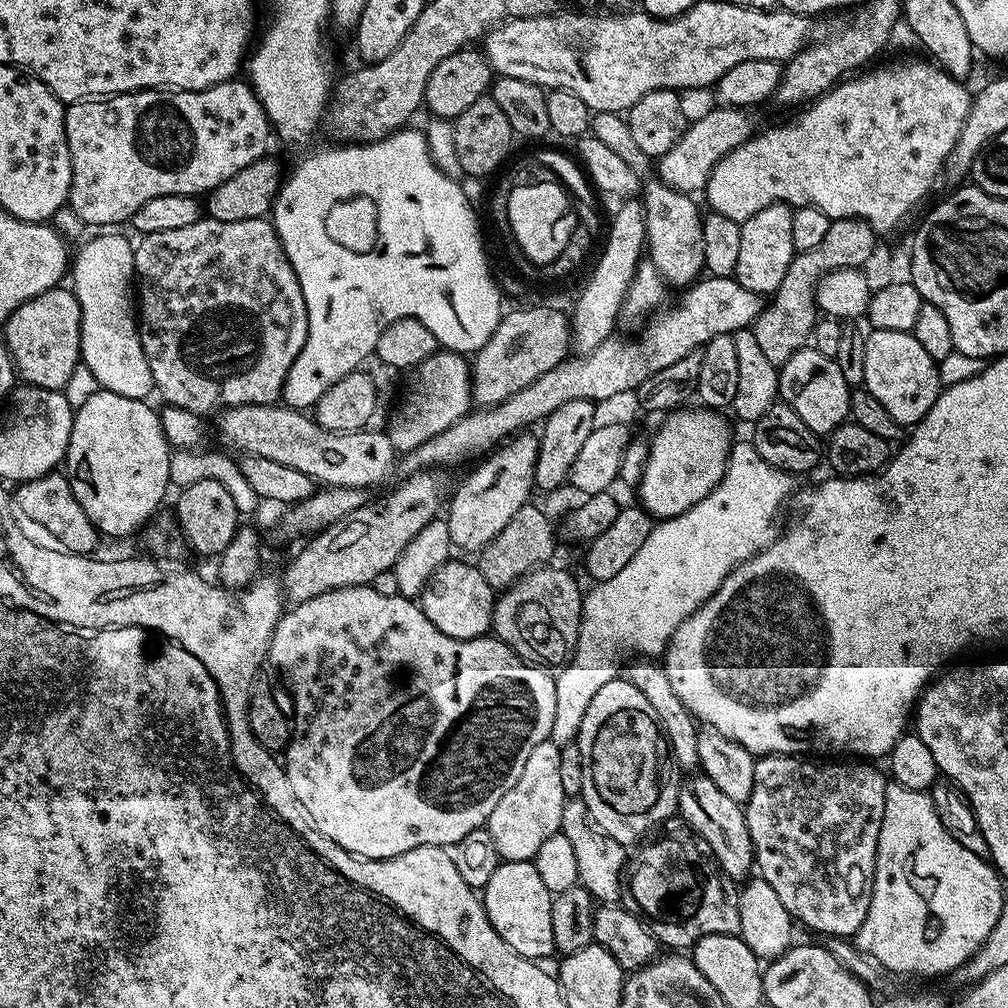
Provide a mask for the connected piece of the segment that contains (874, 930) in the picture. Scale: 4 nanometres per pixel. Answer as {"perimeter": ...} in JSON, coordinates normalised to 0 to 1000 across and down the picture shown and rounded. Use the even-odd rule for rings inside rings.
{"perimeter":[[[882,777],[875,823],[871,823],[863,903],[847,936],[886,966],[947,965],[986,923],[998,891],[992,876],[992,866],[977,850],[958,843],[935,819],[921,786]]]}

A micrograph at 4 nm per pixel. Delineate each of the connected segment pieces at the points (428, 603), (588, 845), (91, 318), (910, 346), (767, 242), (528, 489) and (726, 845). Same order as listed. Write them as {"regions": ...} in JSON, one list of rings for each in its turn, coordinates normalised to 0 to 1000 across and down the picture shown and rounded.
{"regions":[[[[453,554],[444,555],[423,577],[415,592],[417,603],[446,633],[469,635],[475,631],[485,630],[488,621],[488,606],[492,600],[490,584],[478,573],[471,559],[463,560]]],[[[563,792],[560,795],[558,804],[558,815],[556,824],[565,834],[565,840],[569,843],[569,852],[573,855],[573,877],[583,884],[587,892],[599,899],[607,899],[617,889],[617,870],[621,865],[620,838],[614,837],[593,815],[589,808],[581,800],[578,792]]],[[[107,228],[104,234],[95,234],[92,238],[84,237],[79,251],[74,251],[69,262],[69,285],[77,296],[77,304],[81,312],[79,320],[79,356],[93,371],[96,382],[104,389],[121,391],[125,395],[143,397],[152,392],[153,382],[149,371],[149,359],[145,359],[145,351],[139,338],[139,322],[137,320],[137,298],[133,293],[133,275],[135,272],[135,252],[132,239],[123,234],[114,234],[114,229]]],[[[865,327],[862,330],[857,333],[859,371],[856,384],[861,385],[871,399],[875,399],[887,419],[894,423],[908,423],[921,410],[923,403],[927,403],[935,388],[930,358],[919,351],[904,329]]],[[[765,202],[752,208],[748,216],[739,218],[734,223],[736,240],[732,247],[732,264],[728,276],[740,288],[766,292],[776,280],[787,254],[791,251],[786,229],[786,211],[787,207],[781,202]]],[[[512,431],[507,434],[499,442],[493,443],[486,451],[483,451],[480,457],[457,478],[452,484],[452,489],[447,492],[442,500],[442,515],[446,522],[446,534],[448,535],[449,545],[460,548],[475,549],[476,545],[481,544],[485,538],[518,506],[520,500],[525,499],[527,488],[530,488],[532,479],[532,459],[534,458],[534,444],[536,438],[528,431]]],[[[691,768],[676,777],[673,810],[691,829],[695,829],[702,836],[706,850],[713,855],[714,864],[723,873],[737,874],[743,868],[741,865],[747,864],[746,832],[740,819],[735,795],[720,792],[720,788],[716,788],[716,784],[712,784],[712,780],[708,780],[708,776],[704,776],[702,770]]]]}

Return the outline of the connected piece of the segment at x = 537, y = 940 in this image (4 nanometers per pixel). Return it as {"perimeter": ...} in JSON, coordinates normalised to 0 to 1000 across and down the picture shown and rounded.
{"perimeter":[[[527,853],[497,855],[494,863],[490,863],[486,875],[482,875],[482,879],[478,883],[480,902],[486,911],[486,919],[490,919],[490,923],[494,923],[498,935],[502,935],[502,938],[506,938],[506,942],[518,946],[524,952],[533,954],[539,953],[539,948],[549,947],[552,944],[550,918],[546,915],[549,888],[550,886],[542,879],[542,875],[538,875],[531,856]]]}

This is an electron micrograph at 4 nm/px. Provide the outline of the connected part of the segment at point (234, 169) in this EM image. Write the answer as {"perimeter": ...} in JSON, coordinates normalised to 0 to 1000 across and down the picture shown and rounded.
{"perimeter":[[[238,77],[195,91],[142,87],[140,91],[120,91],[106,97],[68,102],[63,108],[63,132],[71,166],[66,203],[85,224],[115,224],[111,222],[130,219],[137,204],[149,200],[149,196],[161,196],[165,192],[205,192],[267,150],[266,131],[268,135],[262,106],[256,101],[250,84]]]}

